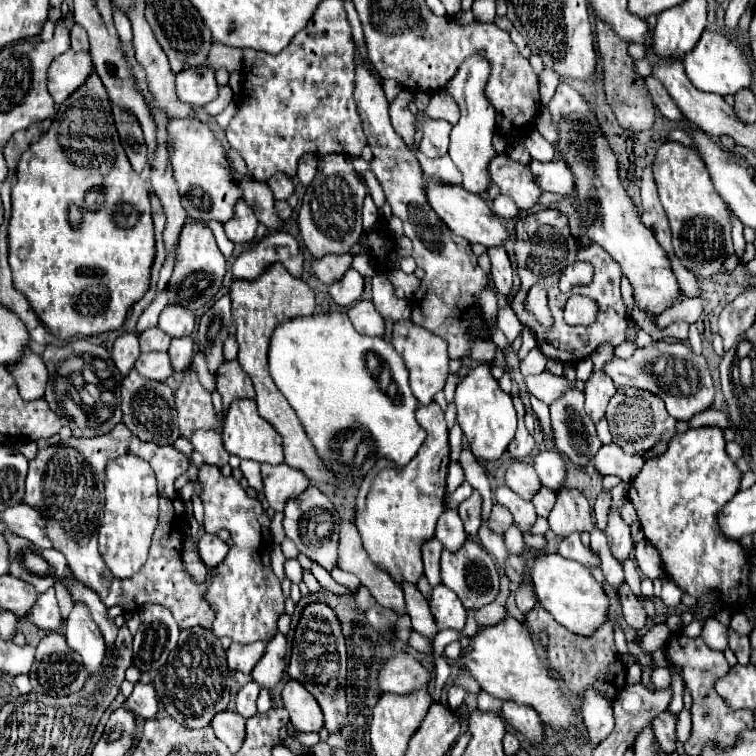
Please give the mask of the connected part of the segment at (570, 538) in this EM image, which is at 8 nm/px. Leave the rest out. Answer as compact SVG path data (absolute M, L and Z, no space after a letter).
M572 532L566 538L562 538L562 542L558 546L558 554L564 558L572 558L572 560L586 564L586 566L600 566L598 556L594 556L594 552L580 542L578 532Z

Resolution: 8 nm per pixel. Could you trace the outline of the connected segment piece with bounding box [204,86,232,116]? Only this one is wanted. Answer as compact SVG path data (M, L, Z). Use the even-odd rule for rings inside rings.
M222 86L218 98L216 98L212 104L206 104L204 110L206 110L206 114L216 116L216 114L220 114L220 112L230 104L230 100L232 100L232 90L230 90L230 86Z

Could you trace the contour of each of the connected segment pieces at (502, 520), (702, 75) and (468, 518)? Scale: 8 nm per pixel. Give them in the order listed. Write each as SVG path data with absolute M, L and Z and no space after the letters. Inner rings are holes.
M494 504L492 514L490 514L490 520L488 520L490 530L492 530L492 532L496 532L496 534L504 534L504 532L512 526L512 522L514 522L514 520L512 520L510 510L506 510L504 506Z
M704 30L698 44L690 52L684 54L682 62L684 62L690 82L702 92L714 92L720 96L736 94L740 88L748 88L750 80L752 80L750 68L742 56L740 46L736 44L734 36L728 36L728 34Z
M474 490L472 496L466 498L466 500L458 506L458 514L460 514L462 522L464 522L464 528L466 528L466 532L472 534L472 536L478 534L478 528L480 528L480 522L482 522L480 512L482 512L482 498L480 498L480 494Z

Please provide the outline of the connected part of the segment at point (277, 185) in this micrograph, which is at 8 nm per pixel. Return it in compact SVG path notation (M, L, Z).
M274 174L268 180L268 186L274 192L276 200L286 200L294 192L294 184L292 184L292 180L286 174Z

